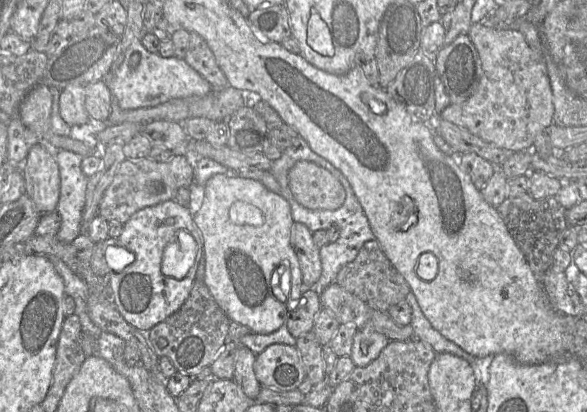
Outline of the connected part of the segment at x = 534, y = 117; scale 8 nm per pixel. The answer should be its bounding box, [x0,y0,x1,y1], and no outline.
[427,23,553,151]

